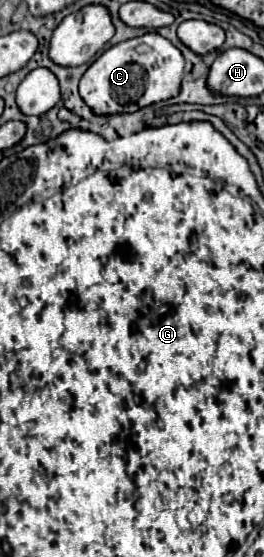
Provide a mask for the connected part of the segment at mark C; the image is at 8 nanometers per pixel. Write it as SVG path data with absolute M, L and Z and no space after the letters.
M147 32L139 38L119 42L105 50L83 74L79 94L95 114L135 112L143 106L177 96L185 58L171 40L157 32Z

